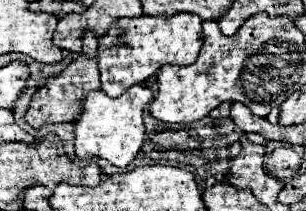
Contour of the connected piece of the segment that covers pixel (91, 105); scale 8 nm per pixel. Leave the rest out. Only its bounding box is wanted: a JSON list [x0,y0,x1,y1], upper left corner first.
[73,85,153,167]

